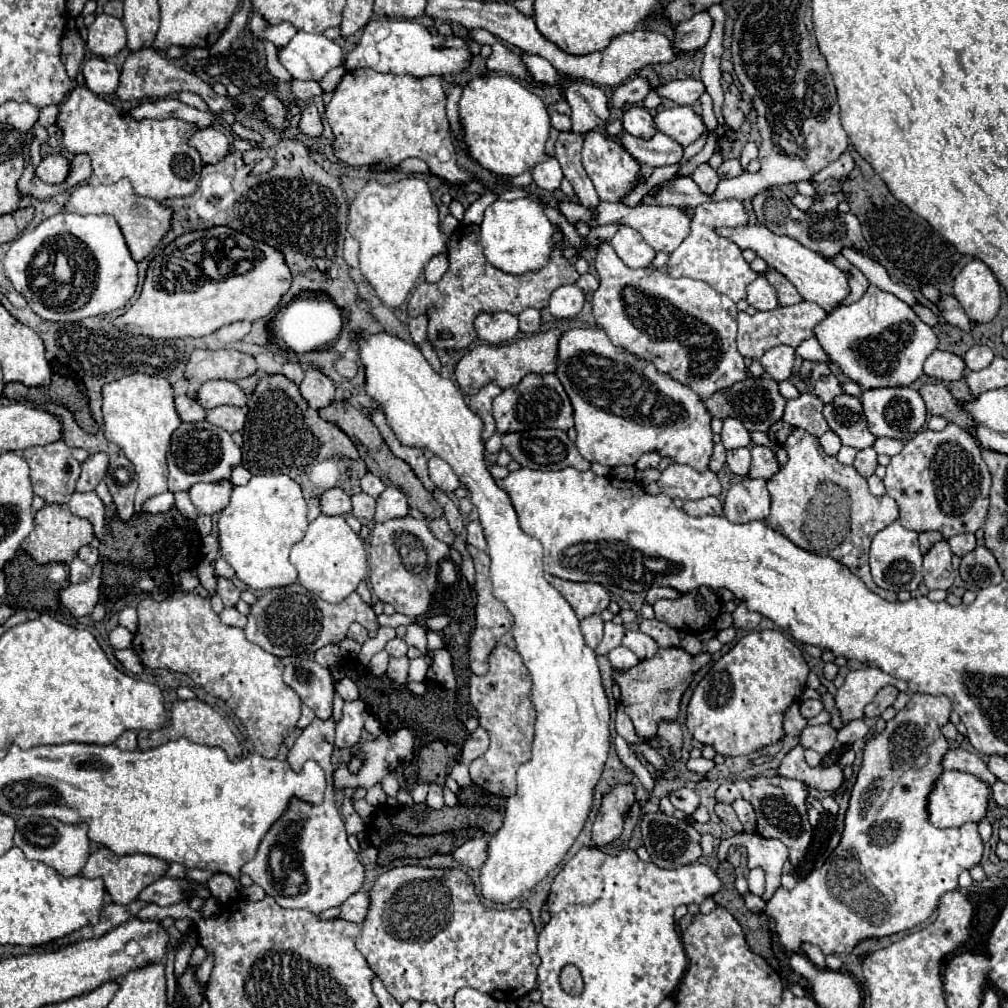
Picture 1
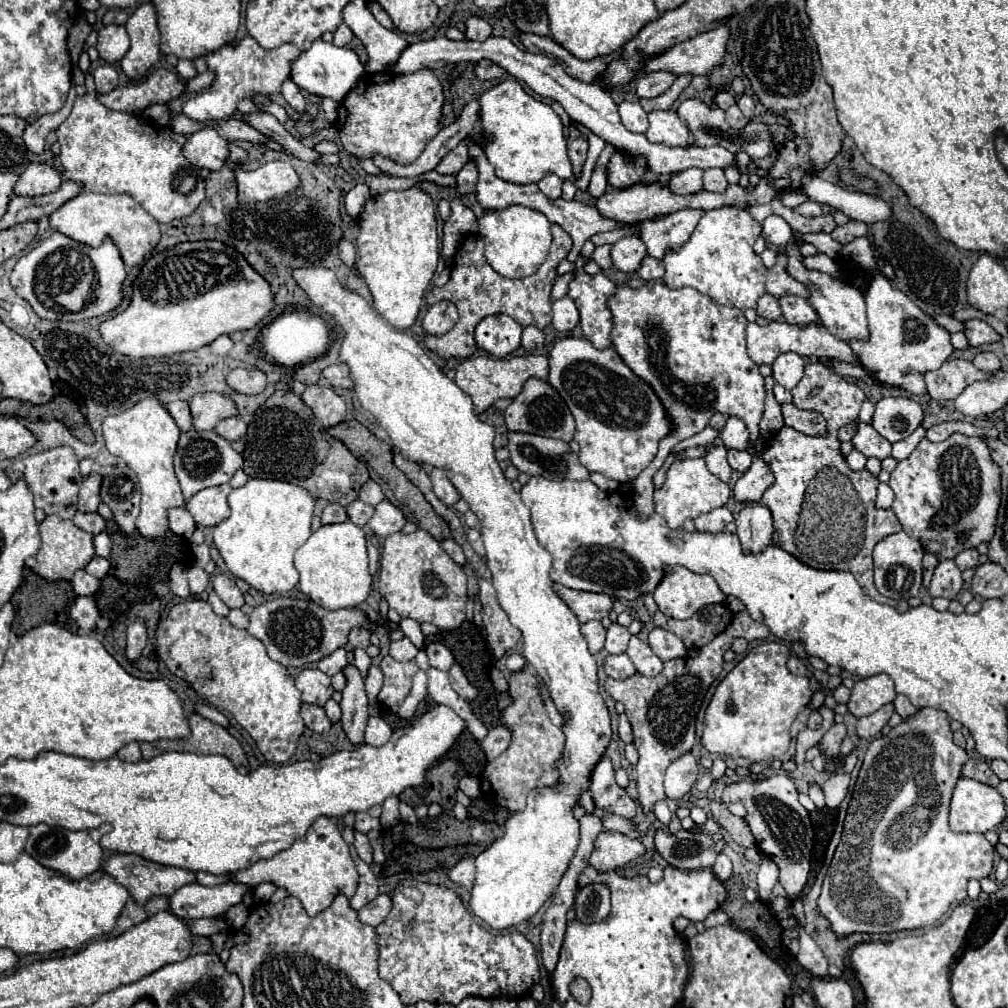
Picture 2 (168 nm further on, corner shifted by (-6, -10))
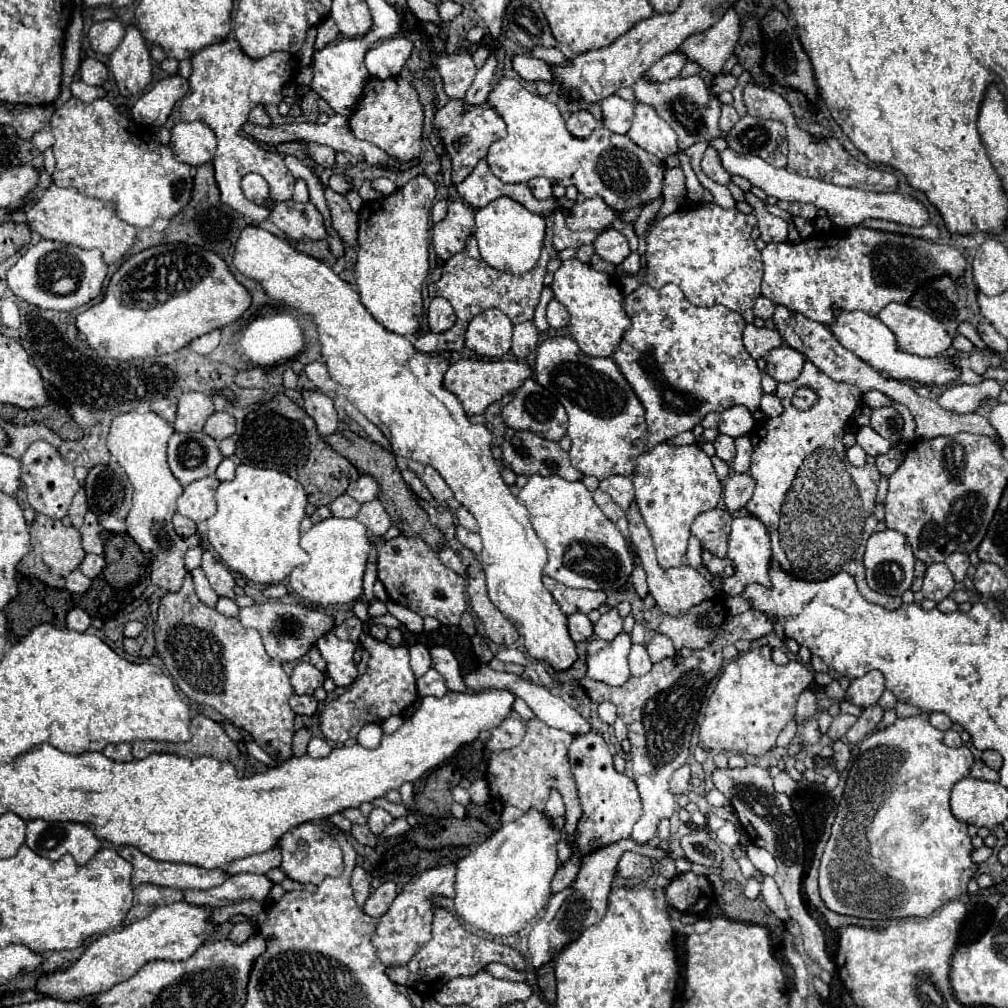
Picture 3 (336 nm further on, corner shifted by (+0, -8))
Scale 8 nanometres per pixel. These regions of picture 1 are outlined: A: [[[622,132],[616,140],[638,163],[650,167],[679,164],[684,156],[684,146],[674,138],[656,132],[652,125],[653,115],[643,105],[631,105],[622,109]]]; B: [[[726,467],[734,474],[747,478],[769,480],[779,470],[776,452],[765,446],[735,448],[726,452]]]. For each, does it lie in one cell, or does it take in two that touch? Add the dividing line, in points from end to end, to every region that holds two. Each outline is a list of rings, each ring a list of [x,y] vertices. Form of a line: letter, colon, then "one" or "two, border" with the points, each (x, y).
A: two, border (624, 130), (646, 138), (650, 137), (655, 130)
B: two, border (750, 447), (750, 463), (746, 473), (747, 476)

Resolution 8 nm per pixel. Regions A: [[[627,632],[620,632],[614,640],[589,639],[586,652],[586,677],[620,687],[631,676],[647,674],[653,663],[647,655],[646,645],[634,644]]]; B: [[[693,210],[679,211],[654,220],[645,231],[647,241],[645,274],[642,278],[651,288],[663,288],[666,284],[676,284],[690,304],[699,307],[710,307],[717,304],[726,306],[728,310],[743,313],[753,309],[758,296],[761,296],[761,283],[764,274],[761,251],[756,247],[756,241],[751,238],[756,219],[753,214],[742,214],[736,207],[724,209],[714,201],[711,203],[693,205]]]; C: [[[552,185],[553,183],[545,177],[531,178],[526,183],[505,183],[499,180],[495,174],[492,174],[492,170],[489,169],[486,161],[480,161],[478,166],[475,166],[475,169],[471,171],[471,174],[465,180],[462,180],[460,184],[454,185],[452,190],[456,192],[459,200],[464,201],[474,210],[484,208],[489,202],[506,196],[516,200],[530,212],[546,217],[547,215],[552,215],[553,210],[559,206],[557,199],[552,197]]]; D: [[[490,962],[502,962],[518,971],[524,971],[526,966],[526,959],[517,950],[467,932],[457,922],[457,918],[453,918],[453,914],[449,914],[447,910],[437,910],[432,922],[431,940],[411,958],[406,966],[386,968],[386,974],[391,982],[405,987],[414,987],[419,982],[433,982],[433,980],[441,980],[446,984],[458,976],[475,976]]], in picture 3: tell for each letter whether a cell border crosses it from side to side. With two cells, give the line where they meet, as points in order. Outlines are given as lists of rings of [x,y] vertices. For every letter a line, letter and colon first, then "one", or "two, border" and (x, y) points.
A: two, border (633, 643), (627, 657), (631, 675)
B: one
C: two, border (526, 183), (530, 191), (538, 199), (551, 197)
D: one

